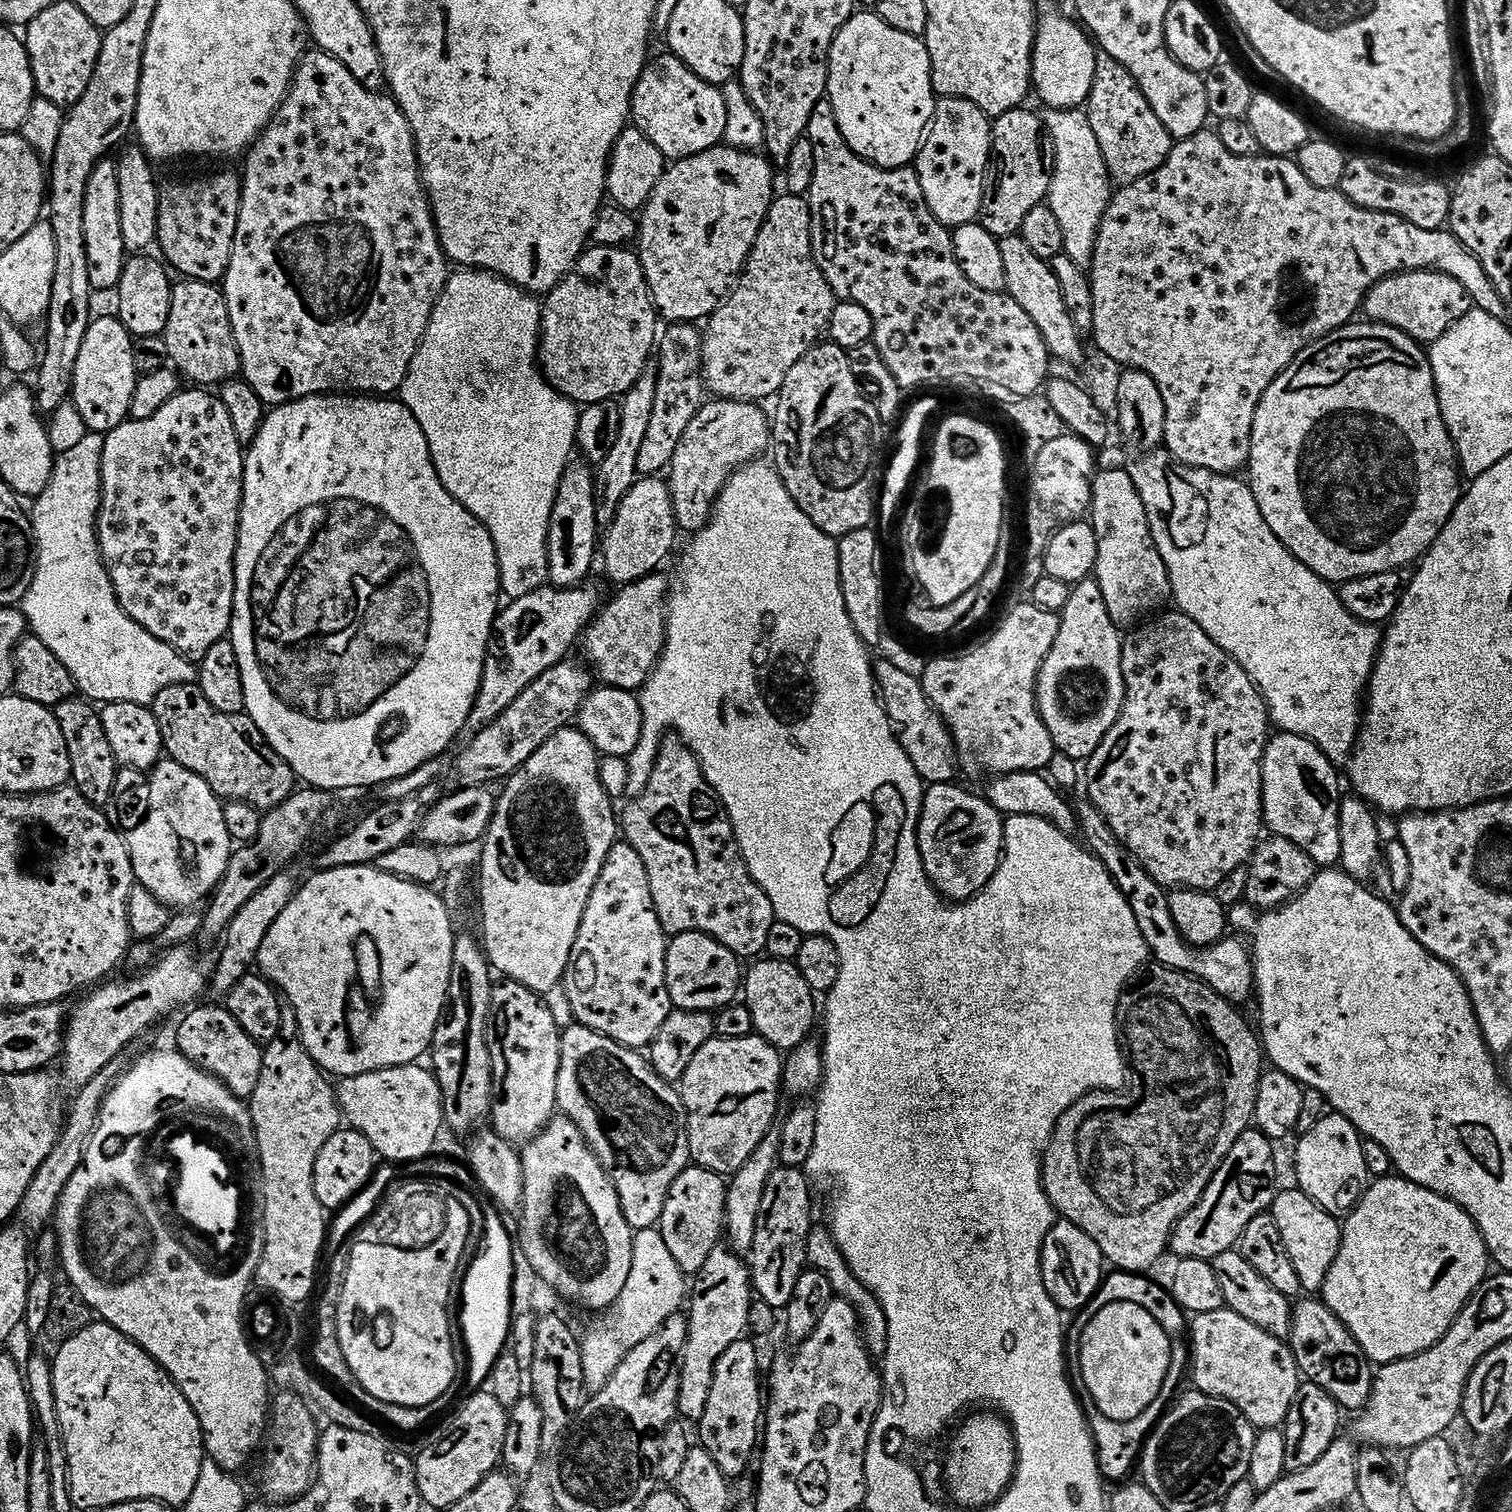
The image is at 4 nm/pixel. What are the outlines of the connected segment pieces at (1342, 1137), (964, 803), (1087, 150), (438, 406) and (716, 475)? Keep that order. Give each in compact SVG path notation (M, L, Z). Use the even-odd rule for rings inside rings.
M1324 1114L1300 1140L1296 1148L1296 1180L1299 1191L1306 1193L1315 1204L1333 1214L1351 1213L1366 1192L1368 1180L1368 1160L1364 1157L1364 1144L1361 1134L1351 1122L1339 1114Z
M936 782L924 794L924 806L918 829L920 856L924 859L924 868L933 885L945 897L963 902L985 888L989 878L998 870L1006 843L1006 816L995 809L984 794L971 792L968 788L959 788L956 784Z
M1047 109L1042 118L1050 124L1054 146L1054 170L1049 177L1047 205L1065 231L1078 230L1081 226L1093 227L1099 223L1114 195L1108 167L1098 146L1092 120L1083 109Z
M461 276L460 279L452 281L452 287L448 289L448 295L444 296L443 303L431 309L424 334L420 337L420 343L416 345L416 352L412 355L412 361L408 363L404 382L398 389L399 399L411 413L412 419L418 422L424 437L428 439L429 461L436 470L436 476L440 480L441 486L466 511L488 527L485 528L487 535L491 536L493 541L500 546L512 544L515 540L530 535L532 523L542 524L542 526L549 523L552 505L562 484L560 475L564 472L566 458L571 454L572 448L574 452L577 447L576 431L580 421L577 405L567 395L542 384L542 380L538 378L538 374L534 370L535 366L540 363L540 357L538 357L540 337L541 320L537 318L536 306L532 304L531 300L521 299L517 292L505 287L505 284L488 279L487 276Z
M713 399L713 404L705 403L692 420L692 424L686 430L684 437L673 454L670 465L670 485L673 494L673 502L676 504L676 518L681 525L688 524L692 520L692 507L707 509L715 501L719 491L728 483L728 477L737 468L755 461L759 452L768 448L768 436L770 440L770 420L764 417L763 407L743 400Z

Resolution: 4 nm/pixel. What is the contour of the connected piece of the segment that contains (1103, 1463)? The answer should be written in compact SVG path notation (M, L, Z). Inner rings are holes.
M1180 1346L1175 1347L1172 1352L1172 1362L1170 1367L1167 1370L1166 1381L1163 1382L1162 1390L1159 1391L1159 1396L1146 1408L1142 1411L1141 1414L1138 1414L1138 1417L1128 1420L1114 1420L1107 1418L1101 1411L1098 1411L1094 1406L1087 1409L1086 1415L1088 1417L1089 1428L1092 1429L1093 1435L1097 1441L1099 1448L1097 1449L1097 1456L1099 1458L1100 1471L1103 1475L1112 1481L1120 1480L1123 1481L1124 1477L1131 1469L1135 1469L1137 1462L1143 1451L1143 1446L1147 1441L1148 1437L1151 1436L1153 1429L1159 1424L1160 1420L1163 1419L1163 1416L1167 1413L1167 1410L1171 1407L1170 1402L1182 1380L1184 1374L1184 1366L1186 1370L1186 1365L1188 1362L1188 1352L1187 1349L1180 1348Z

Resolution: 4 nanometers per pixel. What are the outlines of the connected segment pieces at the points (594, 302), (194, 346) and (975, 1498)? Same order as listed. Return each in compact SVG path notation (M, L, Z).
M604 246L604 256L600 260L592 260L592 264L588 264L588 260L577 260L574 270L568 272L543 301L543 313L548 315L548 340L556 340L556 344L546 349L546 367L555 376L559 387L567 390L573 401L584 406L603 404L629 392L645 375L644 363L658 344L658 313L649 295L644 273L634 267L633 257L631 260L623 250L620 246Z
M176 304L162 333L164 348L176 363L181 377L193 380L196 386L224 384L241 375L240 351L232 333L227 307L216 304Z
M976 1416L956 1436L952 1444L952 1457L948 1460L948 1484L952 1487L951 1499L961 1506L984 1504L996 1500L1011 1482L1008 1467L1012 1460L1008 1457L1008 1428L992 1416Z

